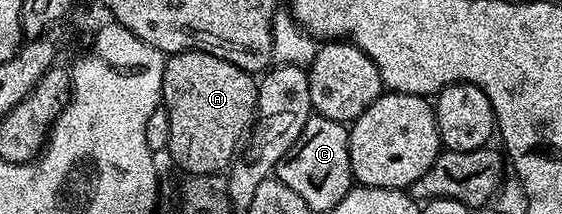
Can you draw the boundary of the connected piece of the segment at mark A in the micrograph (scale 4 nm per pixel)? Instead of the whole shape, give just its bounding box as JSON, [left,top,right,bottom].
[161,49,258,175]

